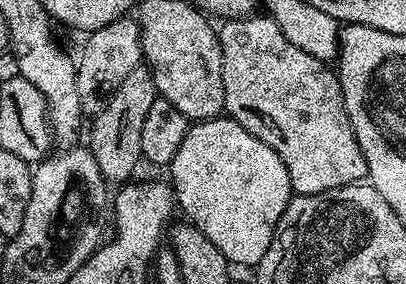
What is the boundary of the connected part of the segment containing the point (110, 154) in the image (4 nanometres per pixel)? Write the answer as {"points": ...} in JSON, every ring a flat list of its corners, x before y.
{"points":[[139,65,124,77,124,85,116,89,116,93,104,105,104,113,93,116,90,127,90,142,88,148,99,165,100,173,107,184,122,185,131,178,138,163,143,162,140,133,144,130,144,117,148,109,152,109,152,101,156,98,154,78,150,76,150,69]]}

